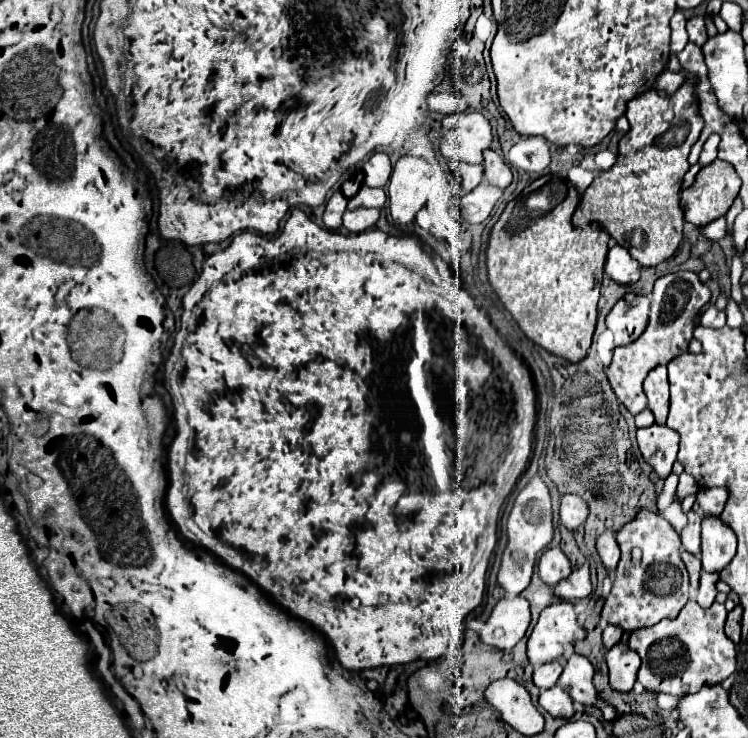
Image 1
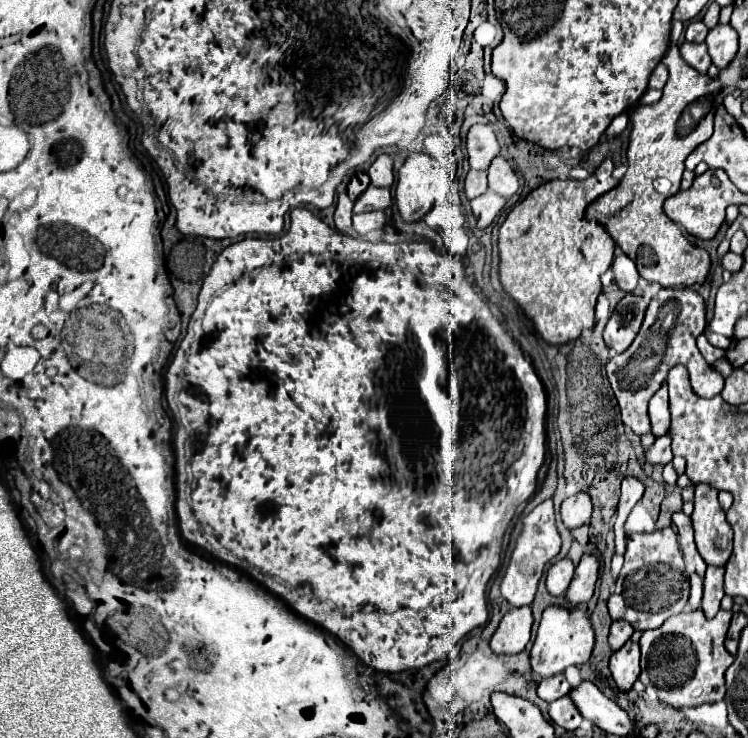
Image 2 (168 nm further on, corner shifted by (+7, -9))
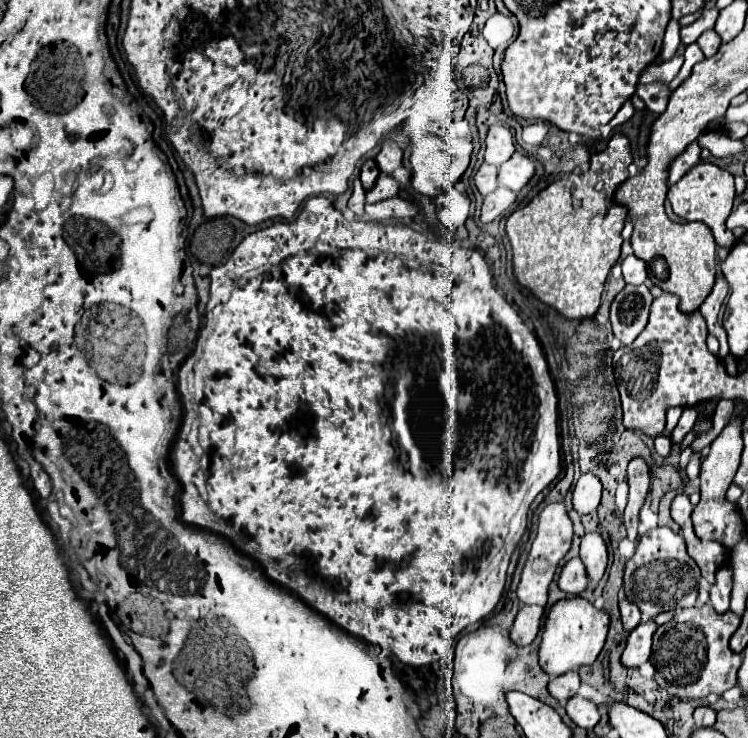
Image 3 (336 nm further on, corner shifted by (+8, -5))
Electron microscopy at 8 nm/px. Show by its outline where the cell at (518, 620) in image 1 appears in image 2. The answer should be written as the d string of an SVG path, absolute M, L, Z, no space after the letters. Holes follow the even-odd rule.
M512 607L504 619L500 621L498 631L494 633L490 647L498 655L514 655L524 651L524 647L530 641L530 631L532 631L532 609L530 607Z

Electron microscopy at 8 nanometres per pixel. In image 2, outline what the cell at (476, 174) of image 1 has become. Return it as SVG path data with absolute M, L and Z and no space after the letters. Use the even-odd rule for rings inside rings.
M472 169L466 177L466 183L464 183L464 191L466 191L466 197L468 199L476 199L478 195L486 193L488 189L488 179L486 179L486 171L476 171Z

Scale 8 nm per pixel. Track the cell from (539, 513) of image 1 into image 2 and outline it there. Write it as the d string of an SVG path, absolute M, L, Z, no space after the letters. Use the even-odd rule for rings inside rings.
M552 499L540 503L538 507L534 507L526 517L524 517L524 529L518 537L518 543L516 543L516 549L512 553L512 559L510 559L510 565L506 569L506 575L502 579L502 585L500 585L500 591L502 591L502 597L514 605L514 607L524 607L524 605L532 605L534 601L534 595L536 595L536 589L538 589L538 583L544 575L544 569L546 569L546 563L550 559L554 559L562 549L562 539L560 539L560 533L556 529L556 515L554 515L554 505L552 505Z

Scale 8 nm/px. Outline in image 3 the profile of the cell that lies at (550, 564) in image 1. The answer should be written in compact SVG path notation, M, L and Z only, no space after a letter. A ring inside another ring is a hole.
M573 557L571 561L567 561L561 569L559 575L559 589L571 595L581 593L587 587L587 579L585 579L585 565L581 563L579 557Z

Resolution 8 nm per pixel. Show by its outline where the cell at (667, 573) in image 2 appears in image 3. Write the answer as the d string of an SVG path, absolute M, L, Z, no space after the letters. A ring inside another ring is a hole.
M657 527L639 539L635 555L625 565L623 589L625 597L639 607L641 615L651 619L675 607L683 595L697 591L699 575L699 567L693 563L693 559L689 559L685 551L683 537L673 533L669 527Z

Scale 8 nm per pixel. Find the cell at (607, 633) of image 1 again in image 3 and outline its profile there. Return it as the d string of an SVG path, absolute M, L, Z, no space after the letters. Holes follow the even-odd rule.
M623 599L623 601L619 603L619 611L621 611L623 629L625 629L627 633L633 631L633 629L639 625L639 621L641 621L641 613L637 611L637 607L633 607L633 603L629 603L627 599Z

